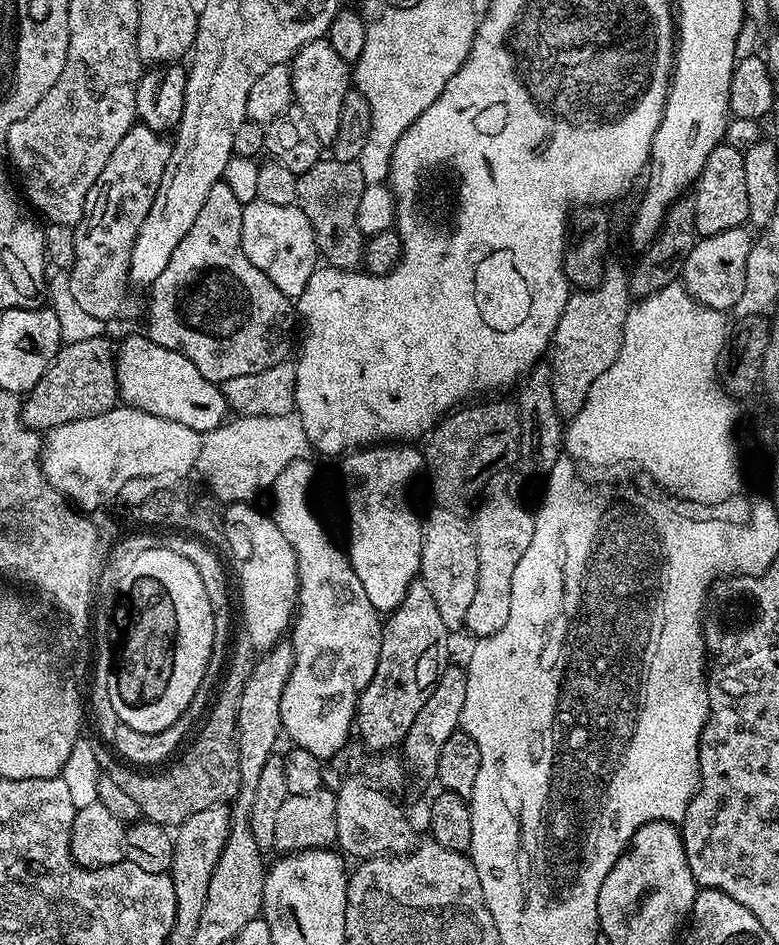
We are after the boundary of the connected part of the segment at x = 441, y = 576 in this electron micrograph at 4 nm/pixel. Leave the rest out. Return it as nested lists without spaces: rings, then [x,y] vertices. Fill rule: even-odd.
[[[439,506],[433,509],[433,512],[429,516],[425,515],[422,520],[424,537],[418,576],[426,590],[430,590],[434,606],[438,606],[438,614],[442,614],[442,622],[446,622],[450,630],[460,630],[464,628],[466,610],[470,610],[470,602],[478,586],[476,533],[473,525],[464,521],[465,517],[461,513]]]

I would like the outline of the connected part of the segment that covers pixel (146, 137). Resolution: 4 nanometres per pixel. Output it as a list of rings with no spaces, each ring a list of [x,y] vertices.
[[[139,122],[132,125],[132,130],[126,134],[118,146],[114,146],[114,154],[110,154],[110,162],[106,162],[106,170],[98,174],[98,182],[90,190],[88,206],[80,223],[75,225],[74,262],[70,269],[70,287],[74,299],[83,310],[105,322],[111,322],[124,308],[128,300],[128,267],[130,254],[140,233],[146,214],[150,214],[150,206],[158,194],[158,186],[162,182],[162,174],[166,162],[170,162],[172,145],[161,133],[150,130]]]

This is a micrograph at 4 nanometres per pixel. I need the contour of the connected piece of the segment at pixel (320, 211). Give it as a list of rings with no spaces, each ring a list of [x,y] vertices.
[[[321,158],[313,168],[296,177],[296,204],[310,218],[316,235],[319,255],[329,265],[341,270],[356,270],[364,258],[365,241],[358,227],[360,199],[366,187],[366,177],[355,163],[335,158]]]

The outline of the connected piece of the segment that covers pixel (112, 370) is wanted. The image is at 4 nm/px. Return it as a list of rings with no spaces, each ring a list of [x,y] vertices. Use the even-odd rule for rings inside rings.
[[[103,335],[89,338],[84,342],[65,343],[60,352],[52,360],[52,365],[38,378],[38,382],[26,394],[23,409],[26,423],[33,432],[47,434],[54,426],[62,426],[66,422],[78,422],[82,418],[94,418],[94,414],[109,412],[118,404],[118,389],[116,370],[118,363],[117,353],[112,350],[112,344]]]

